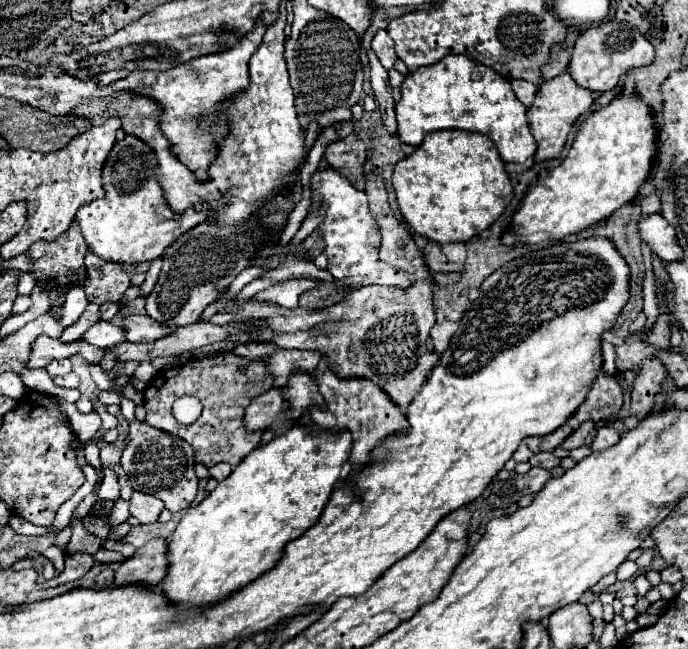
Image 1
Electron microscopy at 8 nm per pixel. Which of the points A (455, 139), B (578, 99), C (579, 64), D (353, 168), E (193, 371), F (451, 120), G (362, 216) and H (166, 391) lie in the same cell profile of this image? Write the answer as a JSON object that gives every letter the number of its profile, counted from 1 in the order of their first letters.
{"A":1,"B":2,"C":3,"D":4,"E":5,"F":6,"G":7,"H":5}

